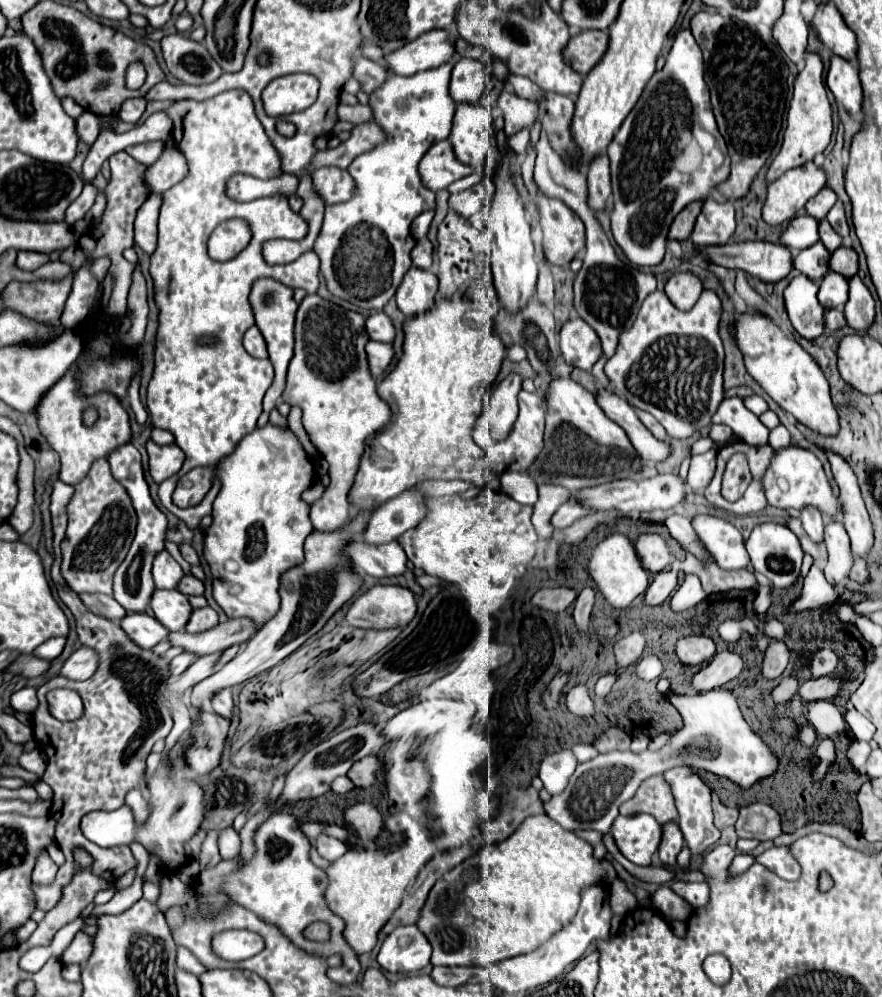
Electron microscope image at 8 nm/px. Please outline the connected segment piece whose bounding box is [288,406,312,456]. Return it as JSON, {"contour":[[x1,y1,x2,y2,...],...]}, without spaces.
{"contour":[[294,406,294,408,290,410,290,414,288,414,288,424,290,424,290,428,296,432,298,440,300,440,300,442,302,442,302,446,306,448,306,452,312,456,312,446,310,446,310,440,308,440,308,436,306,436,306,432,304,432,304,428,302,428,300,418,302,418,302,410,300,410,298,406]]}

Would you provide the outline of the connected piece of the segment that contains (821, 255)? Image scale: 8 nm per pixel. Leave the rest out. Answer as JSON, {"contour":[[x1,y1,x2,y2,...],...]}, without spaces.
{"contour":[[818,242,794,256,794,268,802,270,810,280,820,282,826,272,830,272,830,252,824,248,822,242]]}

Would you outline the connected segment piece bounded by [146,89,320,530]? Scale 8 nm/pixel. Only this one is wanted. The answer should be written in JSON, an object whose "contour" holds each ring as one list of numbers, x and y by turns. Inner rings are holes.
{"contour":[[236,89,226,90,204,102,178,100,178,102,172,102,166,112,174,120,172,138,180,146,184,156,188,158,190,172,180,184,164,192,164,202,160,208,158,248,152,254,152,264,150,264,150,274,154,278,154,298,160,308,160,326,156,334,156,368,147,388,146,407,149,410,152,425,162,430,170,430,174,436,174,442,186,454,186,462,182,470,170,478,170,486,164,492,158,492,160,502,174,516,186,522,190,530,200,530,200,520,212,512,213,501,221,488,220,481,214,480,208,494,192,508,174,506,172,492,176,488,176,482,196,466,214,466,224,454,230,454,234,446,246,434,250,434,256,428,258,416,262,414,264,392,272,384,272,376,274,376,270,360,258,360,250,356,242,346,244,332,256,324,254,310,250,304,252,286,260,278,274,278,292,290,302,288,308,294,316,294,320,286,320,258,314,250,310,250,290,264,268,266,262,258,262,242,270,239,302,240,308,234,308,224,296,212,290,210,288,196,284,194,274,194,274,196,252,200,252,202,236,202,226,194,226,184,236,174,248,174,262,180,270,180,284,174,282,158,278,150,272,146,270,138,266,136,260,120,256,118,254,103,248,92],[232,218,240,218,248,222,252,230,252,240,232,260,226,260,226,262,212,260,206,248,208,238,216,226],[206,336,210,336,212,342,202,344]]}

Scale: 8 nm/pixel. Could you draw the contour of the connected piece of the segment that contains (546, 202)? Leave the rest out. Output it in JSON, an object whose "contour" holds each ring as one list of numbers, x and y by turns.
{"contour":[[536,188,536,208,542,228,544,258,552,266,566,266,584,248,584,224,564,202,548,198]]}

